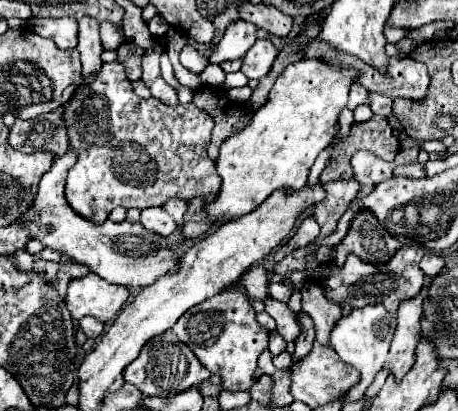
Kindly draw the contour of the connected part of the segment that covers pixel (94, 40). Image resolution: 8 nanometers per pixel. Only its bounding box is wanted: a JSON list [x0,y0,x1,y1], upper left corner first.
[77,17,101,75]

